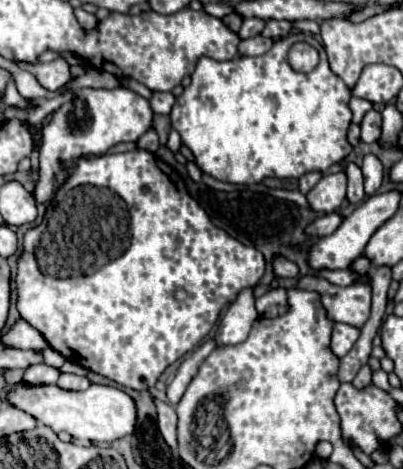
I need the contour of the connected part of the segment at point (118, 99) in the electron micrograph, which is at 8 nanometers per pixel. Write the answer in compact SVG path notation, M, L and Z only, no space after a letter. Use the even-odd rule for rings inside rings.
M118 87L118 89L76 89L72 99L54 111L50 123L44 127L44 139L40 149L40 177L34 187L38 203L48 205L54 197L54 179L64 165L78 163L84 155L102 155L110 147L132 141L136 143L152 127L154 111L150 101L142 95Z

